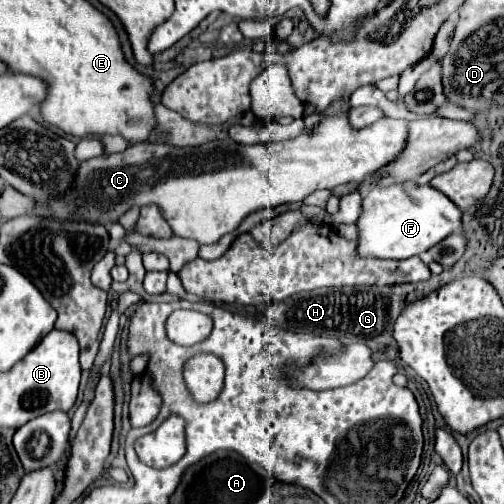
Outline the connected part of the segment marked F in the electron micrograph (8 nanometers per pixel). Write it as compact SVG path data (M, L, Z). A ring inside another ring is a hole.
M411 181L399 185L377 185L363 199L363 213L359 219L359 255L379 259L409 259L419 255L445 237L461 229L461 209L453 201L433 189L431 185L415 185Z

